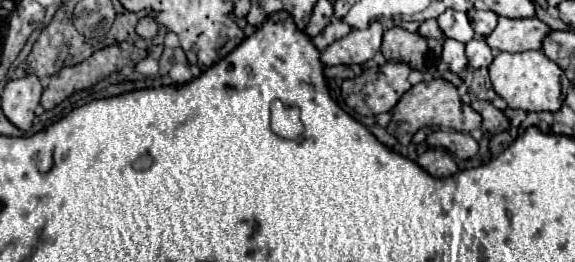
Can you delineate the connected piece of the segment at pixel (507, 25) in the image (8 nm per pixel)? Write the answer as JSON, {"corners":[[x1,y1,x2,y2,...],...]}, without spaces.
{"corners":[[500,17,496,29,486,37,486,43,496,51,506,53,542,49,544,35,548,35,548,31,552,29,536,17,530,19]]}

